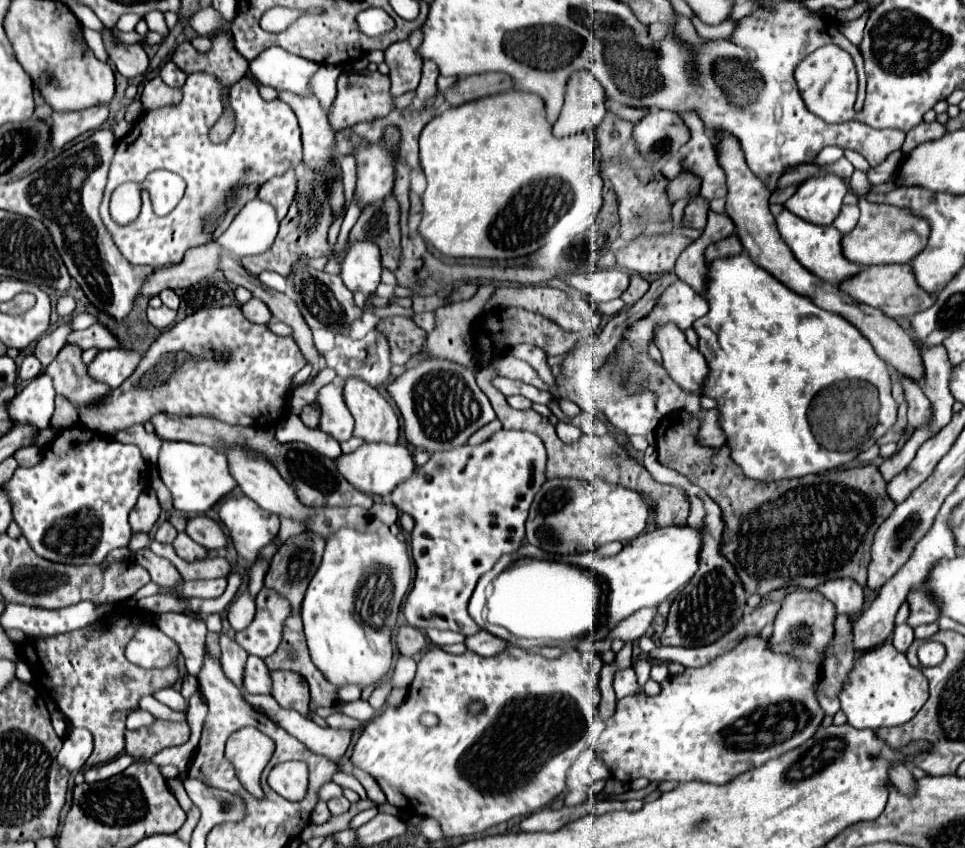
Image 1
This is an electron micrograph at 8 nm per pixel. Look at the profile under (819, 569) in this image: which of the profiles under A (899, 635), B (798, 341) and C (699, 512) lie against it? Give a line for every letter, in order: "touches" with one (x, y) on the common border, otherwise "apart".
A: apart
B: touches (779, 479)
C: touches (719, 508)

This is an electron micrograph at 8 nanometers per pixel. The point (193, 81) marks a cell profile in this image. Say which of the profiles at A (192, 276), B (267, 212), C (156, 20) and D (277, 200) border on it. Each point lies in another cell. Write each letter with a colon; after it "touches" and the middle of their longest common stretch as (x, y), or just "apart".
A: touches (184, 254)
B: touches (234, 218)
C: apart
D: touches (274, 176)

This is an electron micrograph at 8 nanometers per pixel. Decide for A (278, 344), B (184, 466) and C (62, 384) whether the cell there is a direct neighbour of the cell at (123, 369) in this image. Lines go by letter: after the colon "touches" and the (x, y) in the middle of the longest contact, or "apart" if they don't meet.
A: touches (129, 375)
B: apart
C: touches (97, 380)

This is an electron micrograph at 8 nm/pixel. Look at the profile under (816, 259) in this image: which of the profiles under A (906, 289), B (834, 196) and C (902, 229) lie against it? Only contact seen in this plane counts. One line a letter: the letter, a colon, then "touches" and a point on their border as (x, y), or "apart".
A: touches (852, 276)
B: touches (806, 220)
C: touches (847, 257)

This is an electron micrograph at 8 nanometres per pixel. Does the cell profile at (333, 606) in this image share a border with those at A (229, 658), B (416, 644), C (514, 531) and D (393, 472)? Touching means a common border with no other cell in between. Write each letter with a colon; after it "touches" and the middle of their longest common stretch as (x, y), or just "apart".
A: apart
B: touches (394, 637)
C: touches (412, 578)
D: apart

